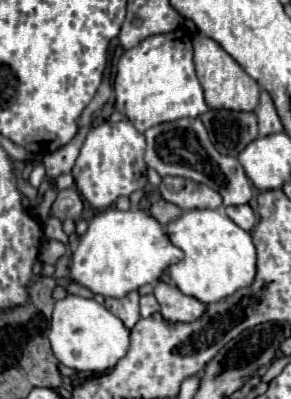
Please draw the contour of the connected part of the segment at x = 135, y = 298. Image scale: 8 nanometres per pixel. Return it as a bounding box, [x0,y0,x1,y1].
[105,291,141,329]

